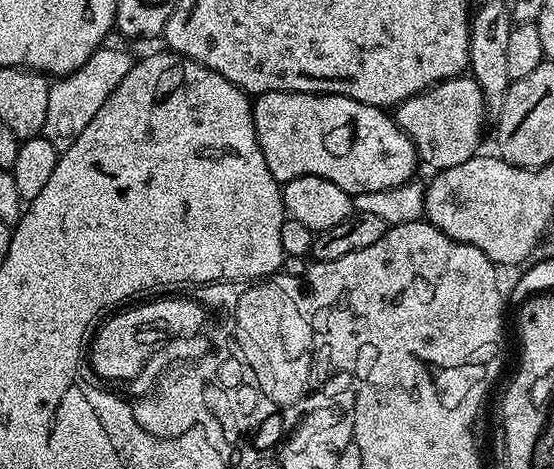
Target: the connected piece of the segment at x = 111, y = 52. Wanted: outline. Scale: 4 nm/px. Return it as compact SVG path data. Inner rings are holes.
M108 45L94 52L86 63L71 74L57 78L50 85L49 108L46 109L45 124L41 136L50 141L56 151L65 151L78 139L86 125L94 119L107 97L121 83L132 68L133 56L120 49L110 49Z

